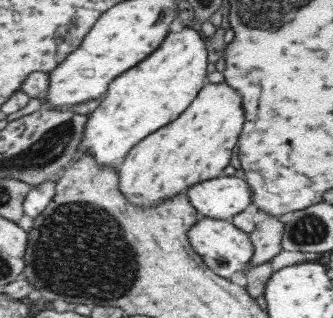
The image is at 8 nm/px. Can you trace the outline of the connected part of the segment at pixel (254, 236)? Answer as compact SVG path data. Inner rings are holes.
M266 215L261 222L255 224L248 234L253 246L248 269L271 260L282 249L281 233L283 233L283 222L277 217Z

